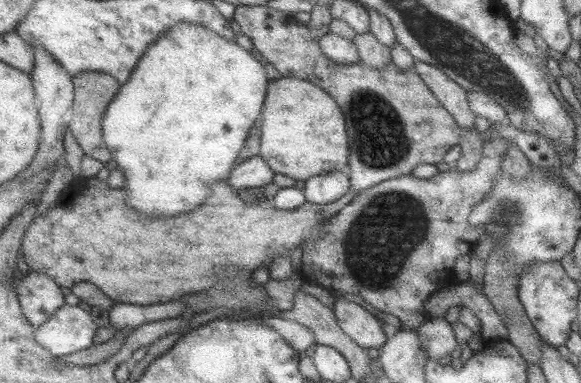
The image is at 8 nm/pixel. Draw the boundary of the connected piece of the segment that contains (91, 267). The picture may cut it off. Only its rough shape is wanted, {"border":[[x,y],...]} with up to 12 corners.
{"border":[[77,179],[24,236],[66,291],[166,303],[320,236],[322,204],[147,216]]}

